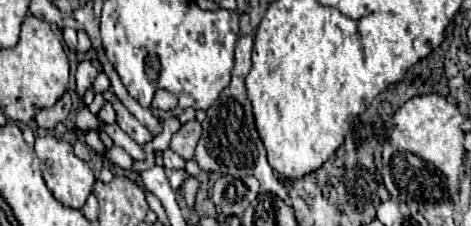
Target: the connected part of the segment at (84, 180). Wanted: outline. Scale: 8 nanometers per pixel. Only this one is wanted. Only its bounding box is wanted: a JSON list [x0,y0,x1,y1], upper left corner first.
[34,136,94,210]

